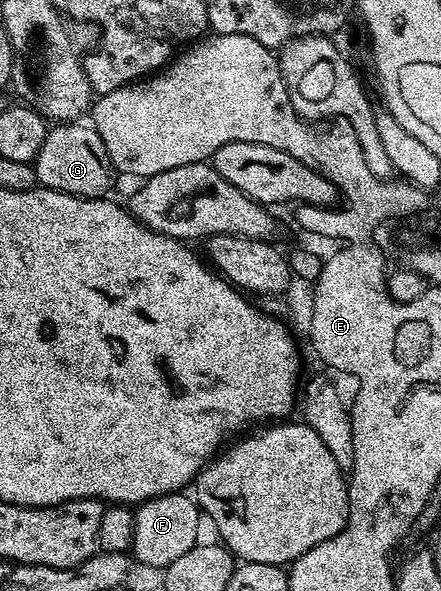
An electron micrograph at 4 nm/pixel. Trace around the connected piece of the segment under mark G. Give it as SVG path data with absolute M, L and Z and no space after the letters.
M62 121L51 126L44 137L44 145L40 145L40 153L34 158L34 172L43 187L85 199L97 199L109 192L106 190L116 178L116 172L100 133L93 126L85 127L84 124L82 121Z

